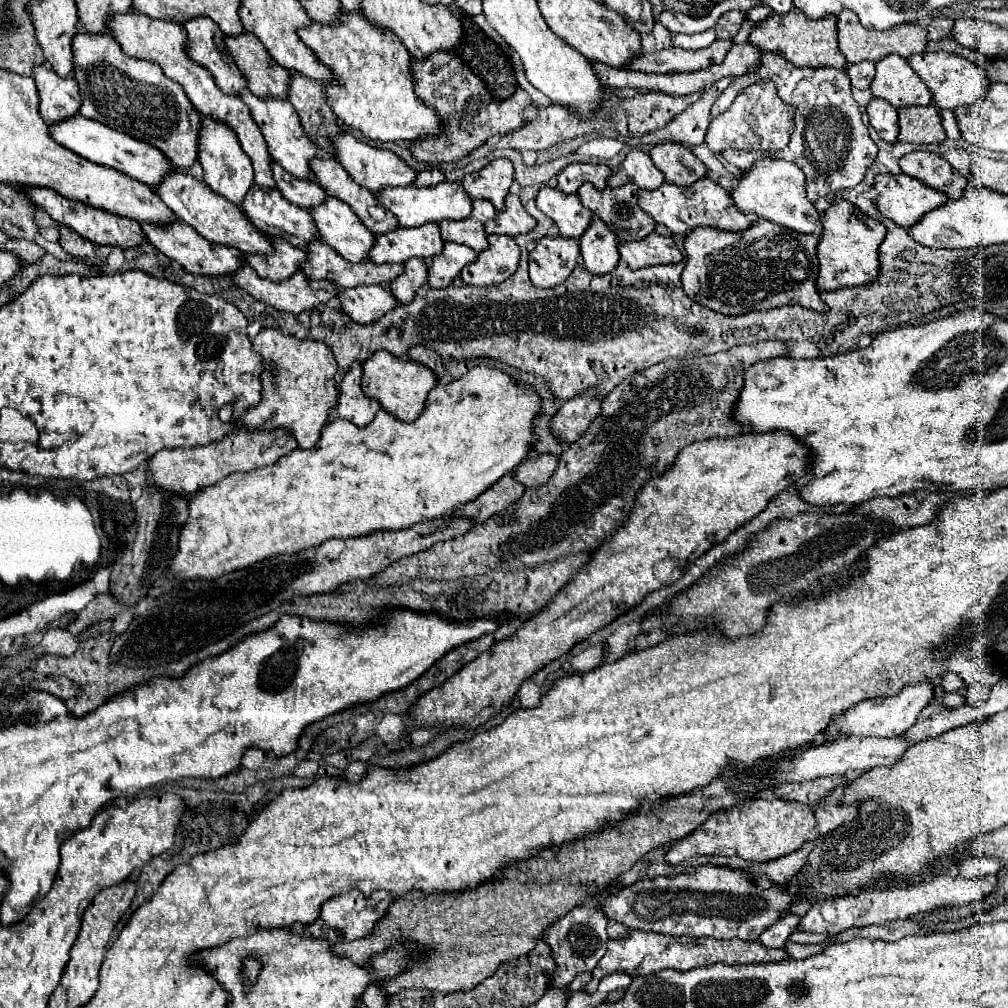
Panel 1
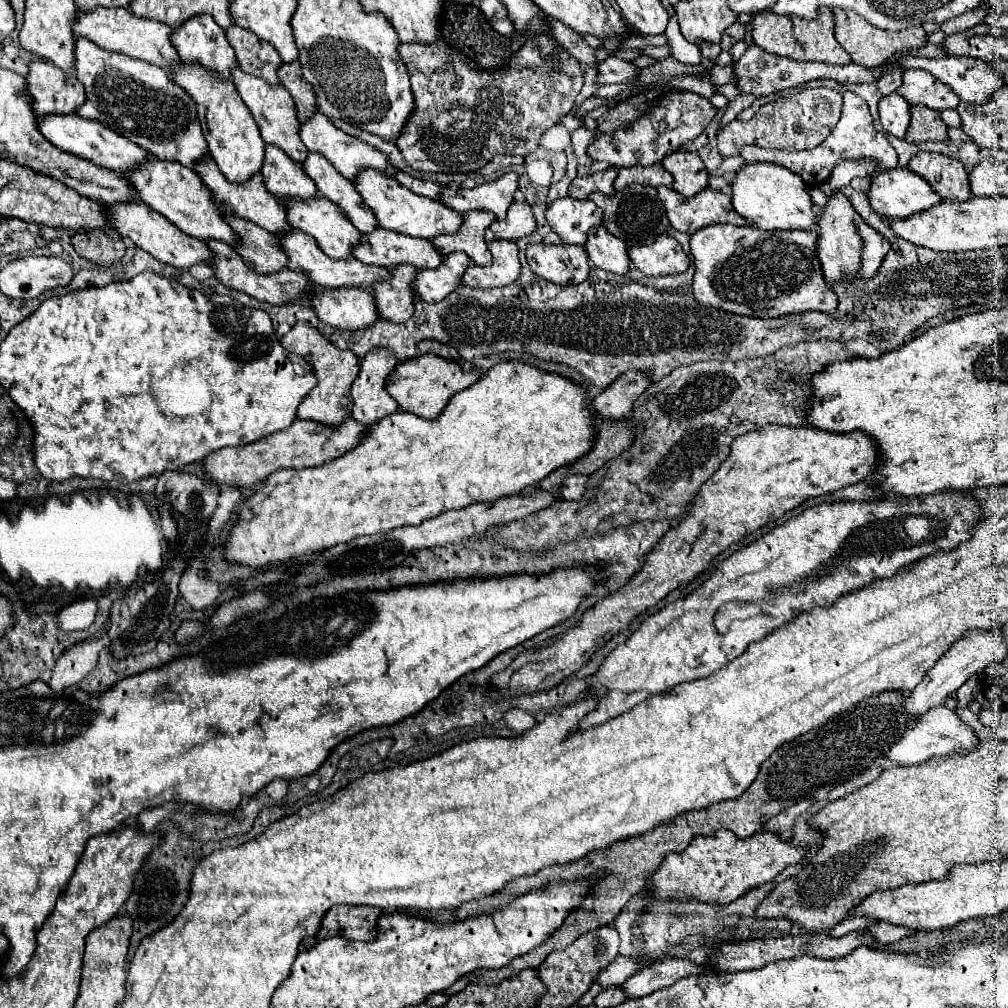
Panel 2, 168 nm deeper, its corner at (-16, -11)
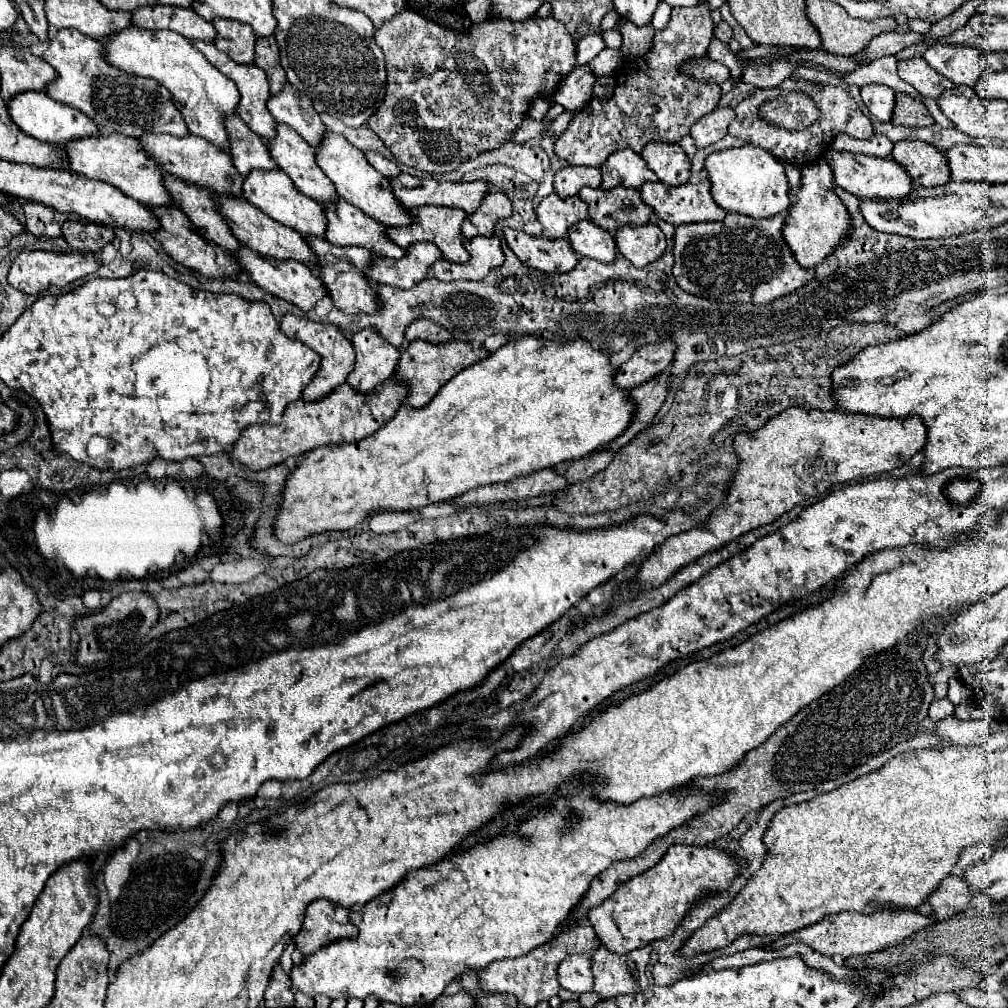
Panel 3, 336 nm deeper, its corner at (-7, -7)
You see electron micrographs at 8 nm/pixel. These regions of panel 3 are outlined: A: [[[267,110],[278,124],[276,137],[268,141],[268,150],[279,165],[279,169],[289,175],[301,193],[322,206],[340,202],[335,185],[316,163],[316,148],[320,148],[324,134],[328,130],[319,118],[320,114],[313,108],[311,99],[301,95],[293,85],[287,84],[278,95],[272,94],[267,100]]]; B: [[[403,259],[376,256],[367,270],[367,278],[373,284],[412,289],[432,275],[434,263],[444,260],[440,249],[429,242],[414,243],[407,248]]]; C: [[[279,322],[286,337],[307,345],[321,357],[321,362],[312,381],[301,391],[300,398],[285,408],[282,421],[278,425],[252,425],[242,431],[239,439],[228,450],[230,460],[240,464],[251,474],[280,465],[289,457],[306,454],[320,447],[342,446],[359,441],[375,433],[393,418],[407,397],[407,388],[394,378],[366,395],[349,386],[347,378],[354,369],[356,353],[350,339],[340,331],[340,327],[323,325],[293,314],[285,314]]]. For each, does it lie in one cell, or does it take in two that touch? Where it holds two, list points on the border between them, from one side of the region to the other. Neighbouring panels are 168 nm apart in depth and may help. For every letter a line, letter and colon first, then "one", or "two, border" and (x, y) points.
A: two, border (278, 124), (287, 124), (315, 148)
B: one
C: two, border (346, 382), (337, 386), (329, 394), (318, 400), (311, 402), (300, 398)

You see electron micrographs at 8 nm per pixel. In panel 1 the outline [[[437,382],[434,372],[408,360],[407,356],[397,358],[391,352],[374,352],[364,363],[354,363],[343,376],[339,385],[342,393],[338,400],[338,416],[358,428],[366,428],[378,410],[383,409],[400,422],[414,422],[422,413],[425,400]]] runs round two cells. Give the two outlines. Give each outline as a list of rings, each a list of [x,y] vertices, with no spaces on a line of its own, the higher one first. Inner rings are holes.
[[[374,352],[368,360],[361,363],[361,389],[369,399],[377,401],[381,409],[387,410],[400,422],[414,422],[422,413],[430,390],[436,386],[437,376],[430,369],[408,360],[407,356],[397,358],[391,352]]]
[[[354,363],[343,376],[339,385],[342,393],[339,397],[338,416],[358,428],[366,428],[372,423],[381,406],[377,401],[365,396],[361,389],[361,363]]]

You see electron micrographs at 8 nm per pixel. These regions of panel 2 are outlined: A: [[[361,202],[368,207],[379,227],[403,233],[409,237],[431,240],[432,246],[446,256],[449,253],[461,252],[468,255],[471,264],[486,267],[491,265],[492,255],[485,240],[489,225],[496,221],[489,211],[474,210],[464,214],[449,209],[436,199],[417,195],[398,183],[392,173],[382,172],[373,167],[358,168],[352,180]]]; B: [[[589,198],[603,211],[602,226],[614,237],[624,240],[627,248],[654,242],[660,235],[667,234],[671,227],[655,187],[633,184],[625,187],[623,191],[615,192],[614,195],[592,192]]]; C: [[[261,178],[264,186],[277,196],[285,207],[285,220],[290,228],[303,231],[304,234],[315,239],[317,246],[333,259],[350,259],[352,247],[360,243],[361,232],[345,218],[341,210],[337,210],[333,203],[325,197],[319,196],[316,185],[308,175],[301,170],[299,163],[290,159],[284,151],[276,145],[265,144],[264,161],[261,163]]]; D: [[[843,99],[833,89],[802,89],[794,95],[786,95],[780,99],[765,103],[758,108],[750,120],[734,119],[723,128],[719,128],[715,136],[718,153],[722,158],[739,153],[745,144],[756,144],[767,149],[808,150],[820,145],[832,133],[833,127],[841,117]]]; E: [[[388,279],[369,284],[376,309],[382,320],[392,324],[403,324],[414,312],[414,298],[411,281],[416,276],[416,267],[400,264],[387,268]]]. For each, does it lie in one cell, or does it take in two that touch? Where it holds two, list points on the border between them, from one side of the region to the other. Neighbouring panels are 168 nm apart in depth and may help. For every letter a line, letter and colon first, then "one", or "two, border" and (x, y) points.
A: two, border (461, 214), (461, 221), (456, 230), (451, 233), (434, 236), (430, 239)
B: one
C: two, border (318, 196), (300, 198), (296, 195), (289, 195), (279, 198)
D: one
E: one

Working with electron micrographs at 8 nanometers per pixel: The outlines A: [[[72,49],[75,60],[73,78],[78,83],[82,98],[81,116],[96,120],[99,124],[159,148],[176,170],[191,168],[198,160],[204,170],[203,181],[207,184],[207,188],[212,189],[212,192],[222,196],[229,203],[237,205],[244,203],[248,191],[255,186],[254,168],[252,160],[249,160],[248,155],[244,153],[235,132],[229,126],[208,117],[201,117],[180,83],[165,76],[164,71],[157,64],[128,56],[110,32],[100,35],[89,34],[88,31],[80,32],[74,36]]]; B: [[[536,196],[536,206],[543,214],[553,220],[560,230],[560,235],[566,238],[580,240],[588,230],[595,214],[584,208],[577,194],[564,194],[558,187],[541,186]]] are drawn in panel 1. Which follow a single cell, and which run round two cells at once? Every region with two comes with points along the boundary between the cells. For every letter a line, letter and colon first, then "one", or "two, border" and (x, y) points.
A: two, border (201, 117), (201, 129), (198, 138), (198, 160)
B: one

